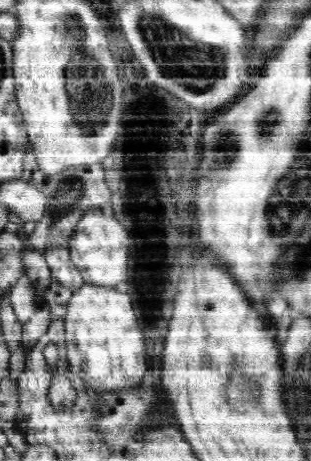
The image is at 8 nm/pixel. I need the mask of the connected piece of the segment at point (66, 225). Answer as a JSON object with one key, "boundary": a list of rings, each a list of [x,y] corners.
{"boundary":[[[29,146],[25,154],[22,179],[31,183],[47,198],[44,216],[36,223],[34,232],[27,234],[25,241],[40,253],[49,245],[69,244],[77,222],[87,210],[97,210],[105,206],[112,198],[112,192],[105,183],[105,168],[101,164],[91,166],[70,166],[57,174],[47,175],[41,172],[33,147]]]}

